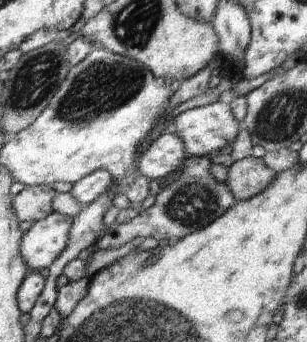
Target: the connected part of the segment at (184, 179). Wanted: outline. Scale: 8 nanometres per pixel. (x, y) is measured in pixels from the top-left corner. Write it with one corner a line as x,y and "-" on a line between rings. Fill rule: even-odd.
190,155
177,177
172,182
163,185
163,190
159,191
155,202
149,208
140,212
128,223
119,224
115,221
106,229
102,237
90,249
91,252
85,262
90,265
95,251
118,249
136,237
154,238
158,241
166,239
169,242
181,240
195,231
208,227
213,221
222,217
239,201
232,190
228,189
226,181
217,181
212,176
210,167
212,167
210,158

